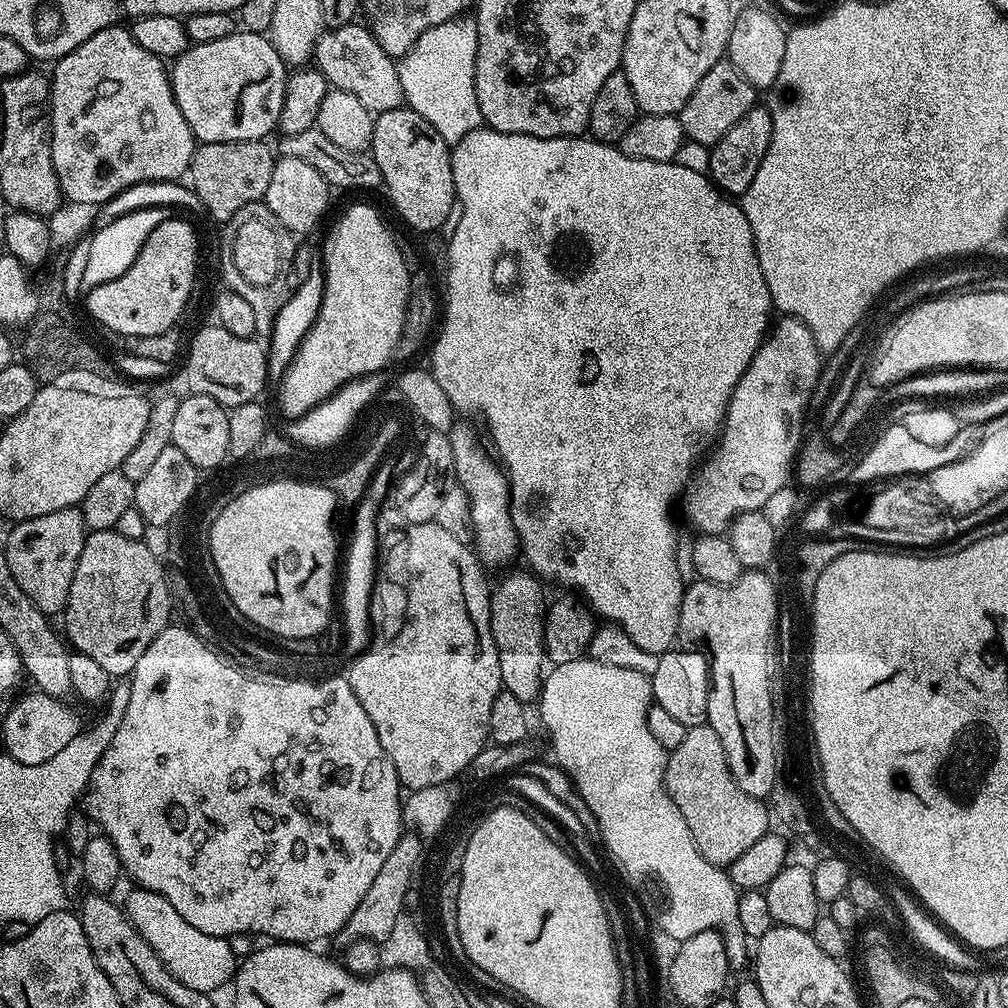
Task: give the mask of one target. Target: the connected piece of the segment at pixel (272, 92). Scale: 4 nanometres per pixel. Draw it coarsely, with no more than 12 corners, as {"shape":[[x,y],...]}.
{"shape":[[237,30],[171,61],[200,144],[264,140],[286,65]]}

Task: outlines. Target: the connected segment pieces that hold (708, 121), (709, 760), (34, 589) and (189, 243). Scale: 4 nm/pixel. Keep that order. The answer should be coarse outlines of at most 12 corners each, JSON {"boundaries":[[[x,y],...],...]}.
{"boundaries":[[[727,58],[706,70],[678,113],[691,143],[717,144],[757,107]],[[689,728],[664,787],[711,864],[769,832],[732,780],[718,734]],[[76,508],[11,525],[14,582],[63,613],[86,529]],[[150,231],[121,277],[86,292],[109,332],[160,335],[196,284],[196,232]]]}

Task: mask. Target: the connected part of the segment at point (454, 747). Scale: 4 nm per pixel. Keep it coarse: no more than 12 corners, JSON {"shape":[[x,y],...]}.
{"shape":[[412,532],[412,624],[346,668],[401,785],[490,740],[490,580]]}

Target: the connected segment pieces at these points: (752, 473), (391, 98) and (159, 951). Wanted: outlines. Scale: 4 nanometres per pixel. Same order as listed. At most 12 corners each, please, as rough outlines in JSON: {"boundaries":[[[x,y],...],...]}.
{"boundaries":[[[784,316],[683,493],[727,533],[789,483],[820,383],[814,334]],[[363,23],[321,32],[314,64],[375,115],[403,107],[395,59]],[[137,887],[128,921],[190,990],[236,975],[222,936],[190,926],[164,896]]]}

